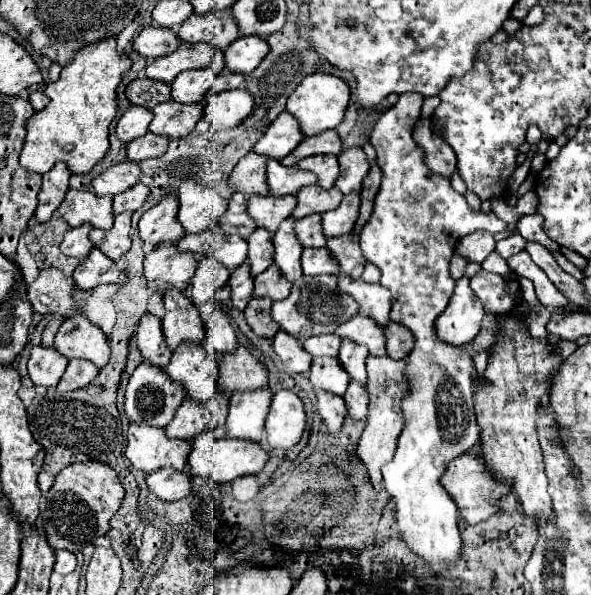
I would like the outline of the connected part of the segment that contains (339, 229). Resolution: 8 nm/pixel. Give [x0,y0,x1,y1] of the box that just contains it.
[323,193,359,237]

